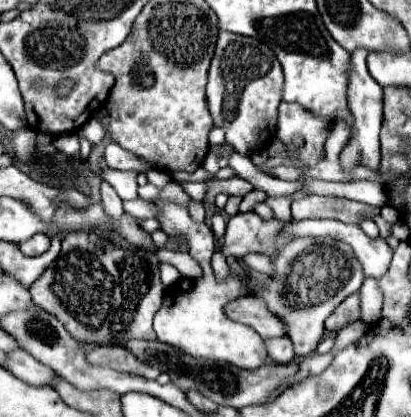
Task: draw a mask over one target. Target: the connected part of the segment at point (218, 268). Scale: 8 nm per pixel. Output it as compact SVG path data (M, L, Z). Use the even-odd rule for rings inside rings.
M217 250L213 254L211 264L213 264L213 270L215 270L215 276L217 278L225 278L225 274L229 274L229 266L227 266L227 260L225 260L225 256L223 256L221 250Z

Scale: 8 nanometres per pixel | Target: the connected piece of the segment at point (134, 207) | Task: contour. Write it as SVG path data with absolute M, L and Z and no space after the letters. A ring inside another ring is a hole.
M141 198L125 200L125 202L123 202L123 208L125 208L125 212L129 212L129 214L133 214L135 218L141 218L141 220L145 220L145 218L155 218L155 212L157 212L157 208L153 206L153 202L147 202L147 200L141 200Z

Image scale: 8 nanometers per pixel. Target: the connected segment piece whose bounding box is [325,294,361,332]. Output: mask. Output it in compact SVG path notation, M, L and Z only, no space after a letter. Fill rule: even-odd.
M351 294L349 298L345 298L345 302L341 302L337 306L337 310L325 320L325 328L329 332L337 330L337 328L343 328L355 320L359 320L359 314L361 314L361 308L359 308L359 294Z

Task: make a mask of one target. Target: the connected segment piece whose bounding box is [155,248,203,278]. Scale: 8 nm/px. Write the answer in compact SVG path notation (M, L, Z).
M163 248L163 250L157 250L155 254L157 254L159 262L165 262L165 264L175 266L175 268L181 272L181 276L185 276L185 278L197 278L197 276L203 274L201 266L199 266L187 252Z

